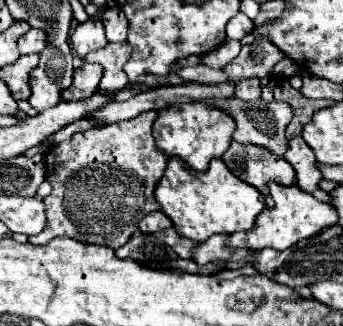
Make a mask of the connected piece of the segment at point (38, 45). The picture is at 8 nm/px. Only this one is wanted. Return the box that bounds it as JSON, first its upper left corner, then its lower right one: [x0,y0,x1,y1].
[18,29,46,55]

